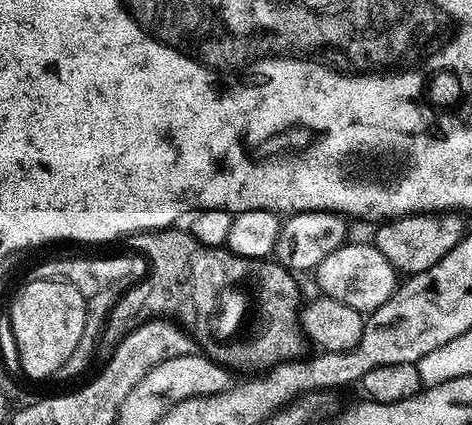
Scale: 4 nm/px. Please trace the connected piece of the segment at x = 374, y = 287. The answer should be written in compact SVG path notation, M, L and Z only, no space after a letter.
M345 242L334 254L326 254L314 270L319 291L331 300L342 302L361 314L371 314L395 294L398 287L398 273L393 264L387 260L375 243L352 244Z

